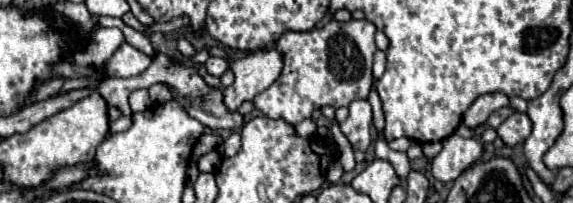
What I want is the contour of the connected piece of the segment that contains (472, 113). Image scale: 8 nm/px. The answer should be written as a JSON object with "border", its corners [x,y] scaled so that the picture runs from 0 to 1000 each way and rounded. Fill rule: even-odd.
{"border":[[[852,458],[852,468],[841,468],[810,557],[806,606],[813,626],[824,626],[827,635],[827,626],[841,616],[852,586],[852,567],[862,557],[862,547],[869,547],[873,527],[887,527],[887,478],[880,458]]]}

